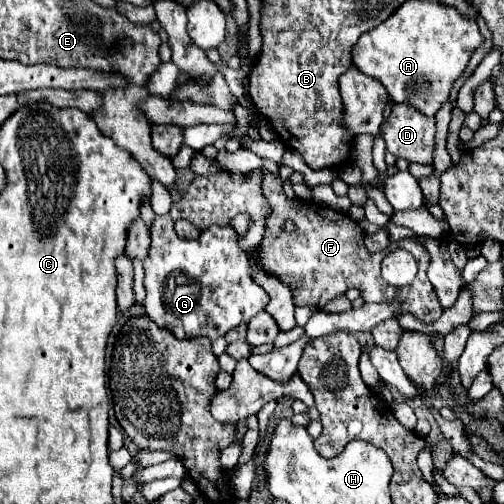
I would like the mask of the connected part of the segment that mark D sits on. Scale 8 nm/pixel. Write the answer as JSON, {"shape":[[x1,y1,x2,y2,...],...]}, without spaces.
{"shape":[[393,105,393,113,387,123,383,123,381,133,387,143,387,151,395,157,405,157,411,163,431,163,435,147,435,119,425,117,411,105]]}

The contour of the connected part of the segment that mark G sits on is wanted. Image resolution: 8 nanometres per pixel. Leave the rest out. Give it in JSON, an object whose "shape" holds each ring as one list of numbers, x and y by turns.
{"shape":[[157,215,151,225,151,247,147,259,143,261,143,267,147,291,147,297,143,301,145,313,151,321,169,329,177,339,223,337,229,329,235,329,239,323,249,323,249,319,263,311,269,301,265,289,255,285,249,277,247,257,241,253,241,249,237,249,237,235,231,227,211,225,201,233,199,239,187,241,177,237,177,233,173,231,173,219,169,215]]}

